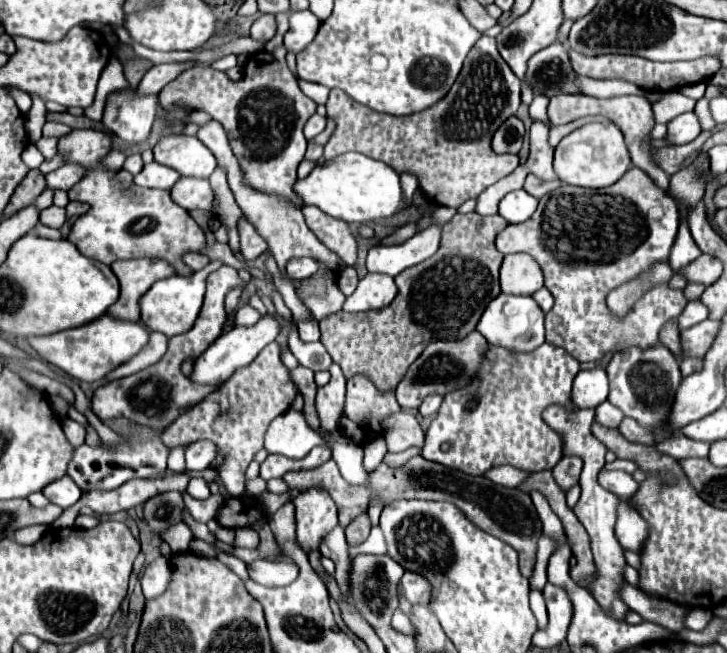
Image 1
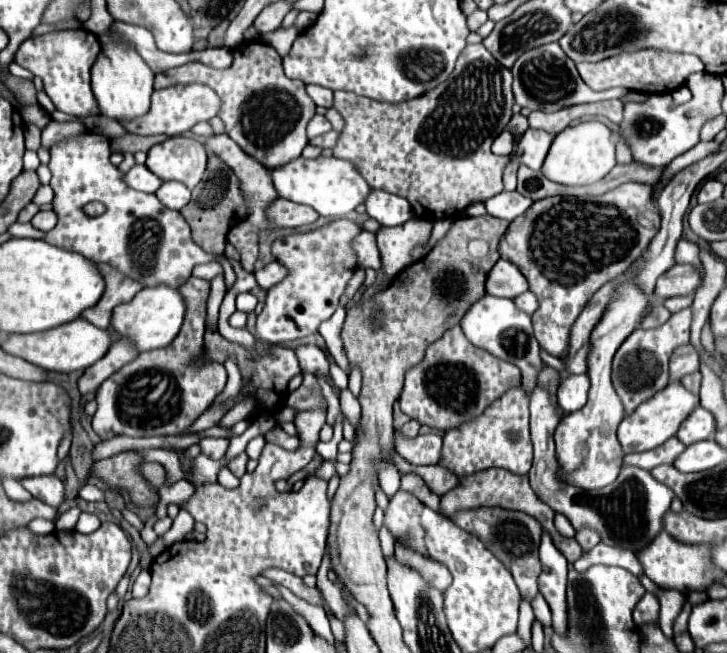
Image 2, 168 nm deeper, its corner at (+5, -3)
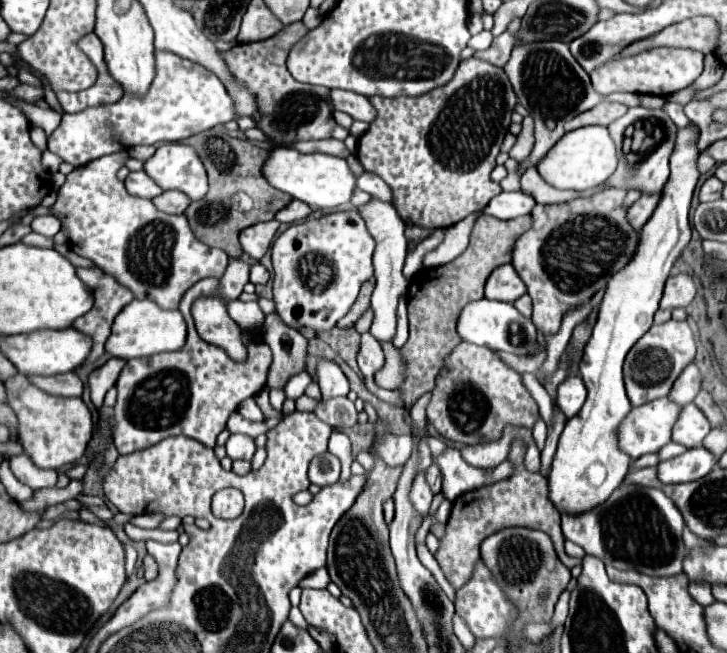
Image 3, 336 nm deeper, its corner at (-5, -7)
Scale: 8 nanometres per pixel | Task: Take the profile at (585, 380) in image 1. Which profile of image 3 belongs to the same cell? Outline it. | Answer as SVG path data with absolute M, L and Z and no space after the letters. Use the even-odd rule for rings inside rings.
M574 375L574 377L568 377L560 387L558 387L558 407L562 409L562 413L570 419L574 417L584 401L586 401L586 385L582 381L580 375Z

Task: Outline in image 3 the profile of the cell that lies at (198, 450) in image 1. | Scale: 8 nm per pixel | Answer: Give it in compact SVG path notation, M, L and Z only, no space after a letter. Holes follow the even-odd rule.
M230 435L226 441L226 453L230 459L252 459L254 451L254 439L248 435Z

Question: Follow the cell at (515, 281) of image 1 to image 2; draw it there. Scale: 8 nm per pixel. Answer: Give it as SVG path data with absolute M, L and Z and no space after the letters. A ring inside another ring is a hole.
M500 259L486 277L486 293L494 297L508 297L514 299L516 295L524 293L528 289L526 277L520 273L516 265L512 265L506 259Z

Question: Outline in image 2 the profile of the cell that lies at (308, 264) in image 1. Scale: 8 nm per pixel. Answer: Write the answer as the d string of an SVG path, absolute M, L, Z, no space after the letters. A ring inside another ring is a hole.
M272 261L270 265L266 265L262 269L256 269L254 277L256 277L256 283L262 289L270 289L272 285L276 285L276 281L282 281L284 273L286 273L286 269L278 261Z

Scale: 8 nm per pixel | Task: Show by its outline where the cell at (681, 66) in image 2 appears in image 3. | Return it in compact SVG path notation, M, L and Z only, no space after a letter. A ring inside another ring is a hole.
M656 47L650 51L642 51L632 57L620 57L614 61L608 61L606 65L594 69L590 73L592 85L598 93L610 95L616 91L628 91L628 93L648 93L648 95L672 95L680 89L690 87L704 69L704 55L694 49L672 49L672 47Z

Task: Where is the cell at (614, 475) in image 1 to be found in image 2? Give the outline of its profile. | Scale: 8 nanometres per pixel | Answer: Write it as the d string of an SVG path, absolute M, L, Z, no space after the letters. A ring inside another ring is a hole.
M628 277L620 281L612 301L608 303L608 309L592 329L590 351L588 351L588 371L586 371L590 379L588 401L580 411L568 413L554 431L556 459L558 459L556 477L566 485L580 487L580 489L602 489L610 485L620 473L624 451L616 439L616 429L618 429L618 423L626 417L626 413L620 397L612 387L612 379L610 379L612 357L616 349L624 343L624 339L640 325L640 319L648 303L650 303L650 297L640 289L640 285L634 283L632 277Z

